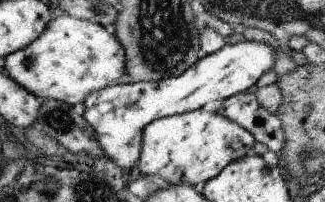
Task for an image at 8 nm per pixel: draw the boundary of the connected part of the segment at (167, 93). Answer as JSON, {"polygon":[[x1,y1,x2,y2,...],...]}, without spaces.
{"polygon":[[246,40,225,44,216,52,204,54,201,61,189,67,184,74,157,82,110,85,93,91,84,103,84,116,98,133,99,147,104,155,121,169,131,169,140,159,142,133,149,123,155,119,189,113,201,109,209,101,224,100,247,91,263,73,273,69,275,55,275,49,267,43]]}

